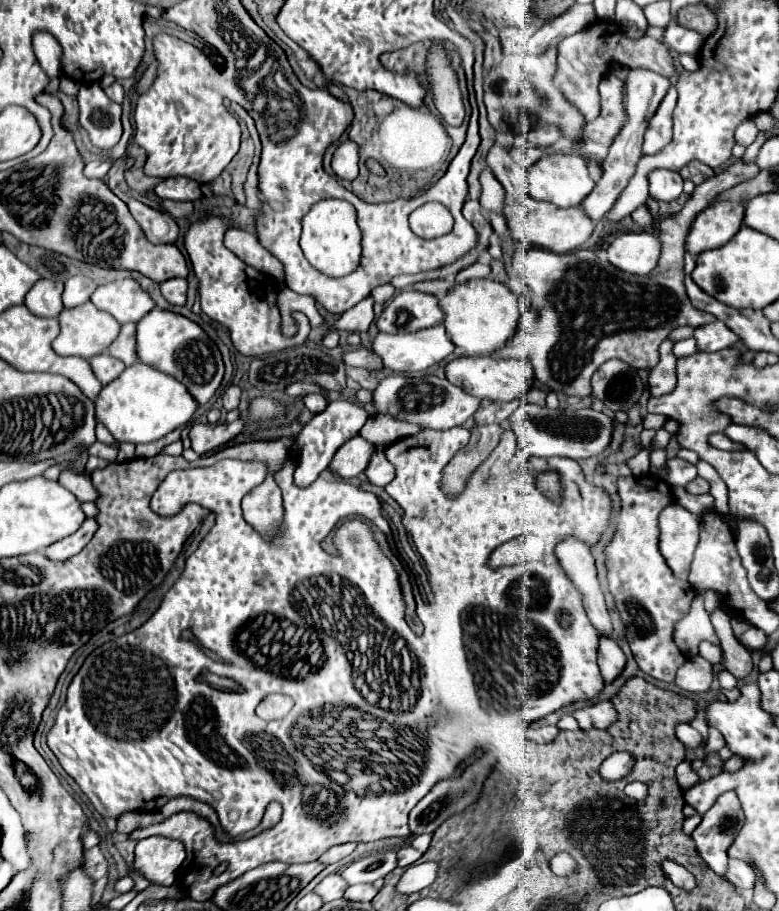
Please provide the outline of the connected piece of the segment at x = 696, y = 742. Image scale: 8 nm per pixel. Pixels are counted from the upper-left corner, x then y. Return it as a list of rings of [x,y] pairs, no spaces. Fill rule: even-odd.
[[[679,724],[675,730],[677,730],[677,738],[687,746],[687,750],[697,750],[701,746],[703,738],[691,724]]]

